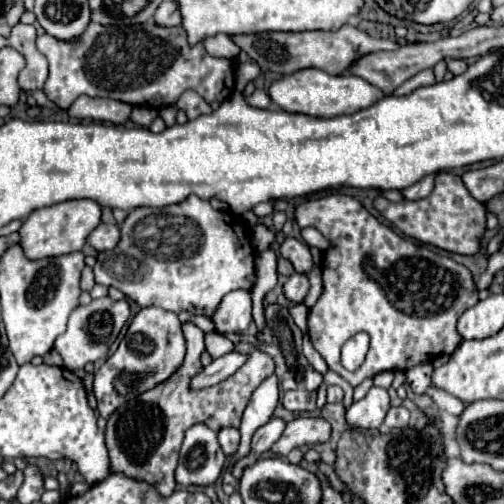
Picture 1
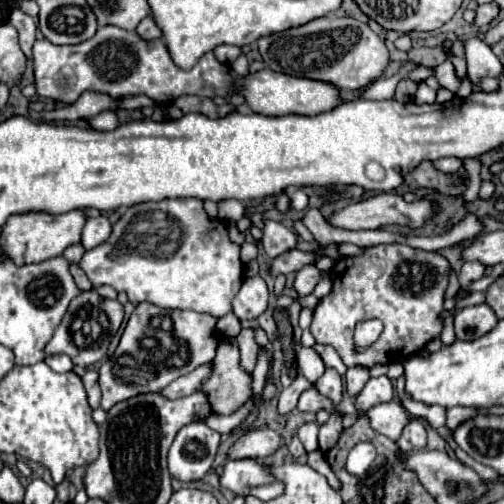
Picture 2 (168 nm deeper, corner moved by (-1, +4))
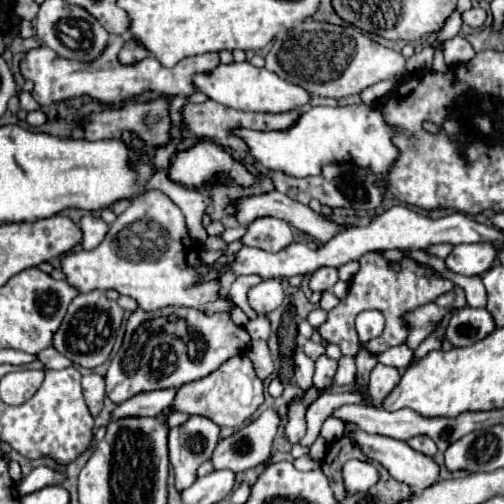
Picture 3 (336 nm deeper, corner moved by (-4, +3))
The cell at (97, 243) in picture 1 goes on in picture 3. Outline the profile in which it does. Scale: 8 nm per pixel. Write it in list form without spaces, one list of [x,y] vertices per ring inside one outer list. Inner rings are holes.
[[[84,215],[78,223],[82,231],[82,247],[84,249],[94,249],[108,233],[108,225],[96,217],[96,215]]]

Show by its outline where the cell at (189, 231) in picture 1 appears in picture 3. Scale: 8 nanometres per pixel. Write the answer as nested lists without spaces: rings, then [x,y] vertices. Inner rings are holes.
[[[148,191],[130,201],[130,207],[122,215],[116,217],[116,221],[110,225],[110,231],[106,233],[104,241],[96,249],[90,249],[90,251],[82,249],[82,251],[64,255],[60,261],[60,269],[64,271],[66,281],[72,287],[76,287],[80,293],[90,293],[94,289],[100,289],[100,291],[116,289],[120,295],[134,297],[144,311],[156,311],[156,309],[170,307],[170,305],[194,307],[198,311],[230,311],[234,307],[234,303],[230,297],[228,299],[218,297],[218,281],[196,285],[194,279],[202,271],[222,267],[232,257],[220,257],[214,265],[204,265],[204,263],[200,263],[198,249],[200,247],[190,239],[190,235],[186,231],[186,221],[184,221],[182,211],[178,209],[178,205],[174,205],[170,201],[170,197],[166,197],[162,191]]]

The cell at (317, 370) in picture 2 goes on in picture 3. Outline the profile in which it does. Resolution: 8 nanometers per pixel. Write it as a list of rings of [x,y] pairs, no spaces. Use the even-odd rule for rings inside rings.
[[[308,339],[308,341],[304,341],[302,349],[304,349],[304,351],[306,351],[306,355],[308,355],[310,359],[314,359],[314,361],[316,361],[324,351],[326,351],[326,349],[324,349],[324,345],[314,343],[314,341],[310,341],[310,339]]]

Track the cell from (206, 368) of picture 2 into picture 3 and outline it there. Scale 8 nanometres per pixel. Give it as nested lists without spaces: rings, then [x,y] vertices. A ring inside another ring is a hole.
[[[176,389],[138,393],[132,399],[116,405],[116,409],[110,415],[110,421],[118,421],[124,417],[154,417],[162,409],[170,407],[170,403],[174,401],[174,393]]]

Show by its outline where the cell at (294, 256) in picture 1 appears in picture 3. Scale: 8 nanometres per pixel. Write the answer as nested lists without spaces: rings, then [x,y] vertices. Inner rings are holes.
[[[260,217],[254,219],[248,227],[244,237],[240,239],[246,247],[256,247],[268,253],[278,253],[292,243],[290,225],[276,217]]]

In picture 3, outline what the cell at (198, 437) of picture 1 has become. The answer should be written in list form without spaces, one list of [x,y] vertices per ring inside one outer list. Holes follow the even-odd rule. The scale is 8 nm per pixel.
[[[188,415],[180,427],[168,431],[168,455],[178,491],[188,489],[196,481],[196,469],[210,459],[220,439],[218,433],[220,427],[202,415]]]

